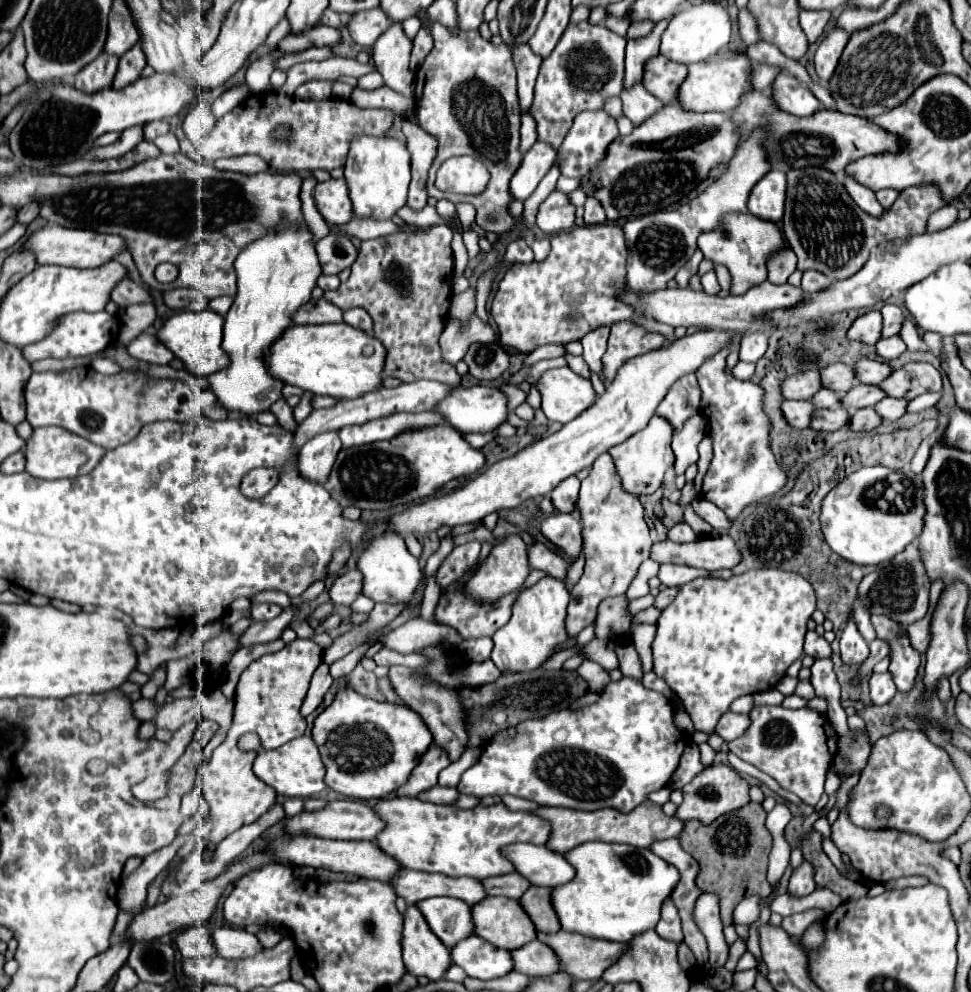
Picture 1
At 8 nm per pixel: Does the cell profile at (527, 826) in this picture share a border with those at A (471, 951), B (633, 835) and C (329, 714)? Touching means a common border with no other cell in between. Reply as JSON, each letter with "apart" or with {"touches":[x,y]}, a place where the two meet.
{"A":"apart","B":{"touches":[547,822]},"C":{"touches":[383,797]}}

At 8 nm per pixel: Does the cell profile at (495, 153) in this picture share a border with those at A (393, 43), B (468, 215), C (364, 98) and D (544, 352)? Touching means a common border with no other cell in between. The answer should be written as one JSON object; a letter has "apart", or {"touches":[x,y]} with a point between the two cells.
{"A":{"touches":[414,85]},"B":{"touches":[473,208]},"C":{"touches":[415,106]},"D":"apart"}

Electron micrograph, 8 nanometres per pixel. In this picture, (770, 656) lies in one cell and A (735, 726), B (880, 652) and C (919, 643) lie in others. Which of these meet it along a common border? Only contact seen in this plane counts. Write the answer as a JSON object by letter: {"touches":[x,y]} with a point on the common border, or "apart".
{"A":{"touches":[719,719]},"B":"apart","C":"apart"}

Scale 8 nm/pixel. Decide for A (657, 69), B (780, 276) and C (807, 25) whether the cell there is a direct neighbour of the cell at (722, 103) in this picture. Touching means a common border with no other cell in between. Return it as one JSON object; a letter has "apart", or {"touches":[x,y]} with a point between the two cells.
{"A":{"touches":[681,83]},"B":"apart","C":"apart"}

